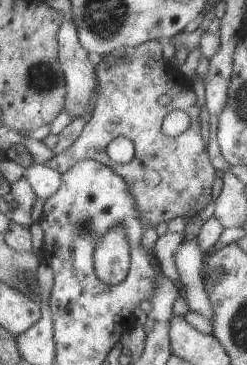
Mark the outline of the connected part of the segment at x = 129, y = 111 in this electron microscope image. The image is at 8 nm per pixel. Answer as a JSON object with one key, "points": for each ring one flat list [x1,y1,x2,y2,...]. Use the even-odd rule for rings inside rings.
{"points":[[162,41,124,47,122,51,105,57,97,65,97,71,100,99,92,121,72,149,56,154,45,164,63,174,82,160,98,160,113,167,129,180,134,195,138,197,138,207,142,207,142,219,147,230,164,221,172,221,174,217,196,217,208,210,210,201,214,199,214,181,223,174,214,167,208,143,206,145,202,135,202,107,193,81,177,64,166,59],[162,95,169,95,171,104,160,105],[176,109,187,111,193,117,192,127,180,137,169,136,164,131,166,118],[122,136,132,139,137,147,136,159,126,164,114,161,108,153,112,141]]}

